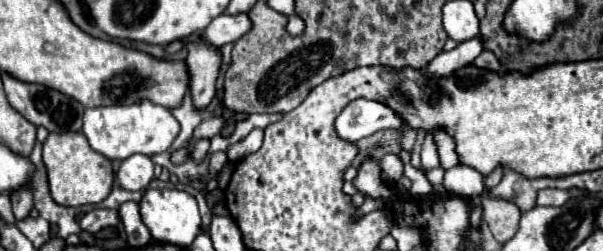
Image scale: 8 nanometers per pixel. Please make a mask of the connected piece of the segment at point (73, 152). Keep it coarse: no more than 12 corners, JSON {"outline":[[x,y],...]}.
{"outline":[[77,134],[43,142],[49,192],[59,206],[103,202],[107,158]]}

